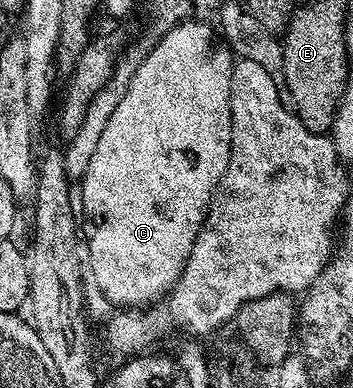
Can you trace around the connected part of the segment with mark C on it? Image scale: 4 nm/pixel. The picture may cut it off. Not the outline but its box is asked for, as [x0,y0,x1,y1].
[81,18,233,309]

